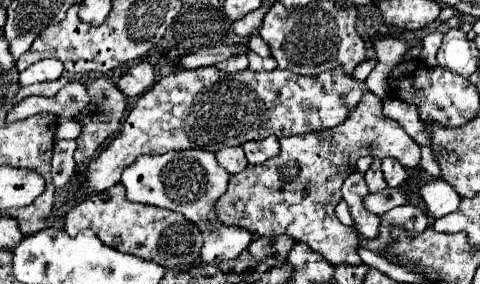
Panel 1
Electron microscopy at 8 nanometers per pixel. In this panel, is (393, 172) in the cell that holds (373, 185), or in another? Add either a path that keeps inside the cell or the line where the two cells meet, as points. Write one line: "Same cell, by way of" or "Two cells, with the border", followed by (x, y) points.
Two cells, with the border (381, 159), (381, 169), (383, 172), (384, 180), (388, 183), (388, 187)

